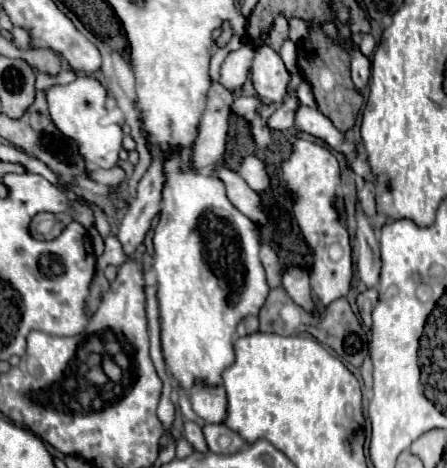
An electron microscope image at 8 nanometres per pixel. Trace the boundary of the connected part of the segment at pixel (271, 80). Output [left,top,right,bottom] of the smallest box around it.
[251,46,291,103]

